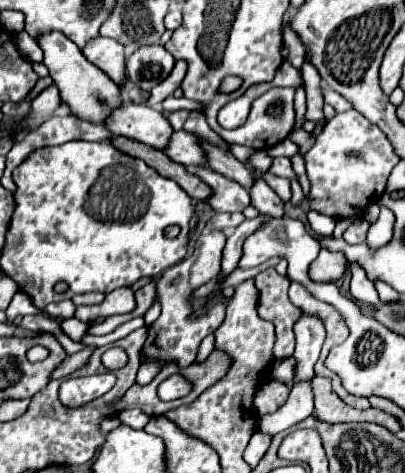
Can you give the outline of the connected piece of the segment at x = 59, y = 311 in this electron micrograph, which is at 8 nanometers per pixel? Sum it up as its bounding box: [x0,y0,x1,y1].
[46,300,76,320]

